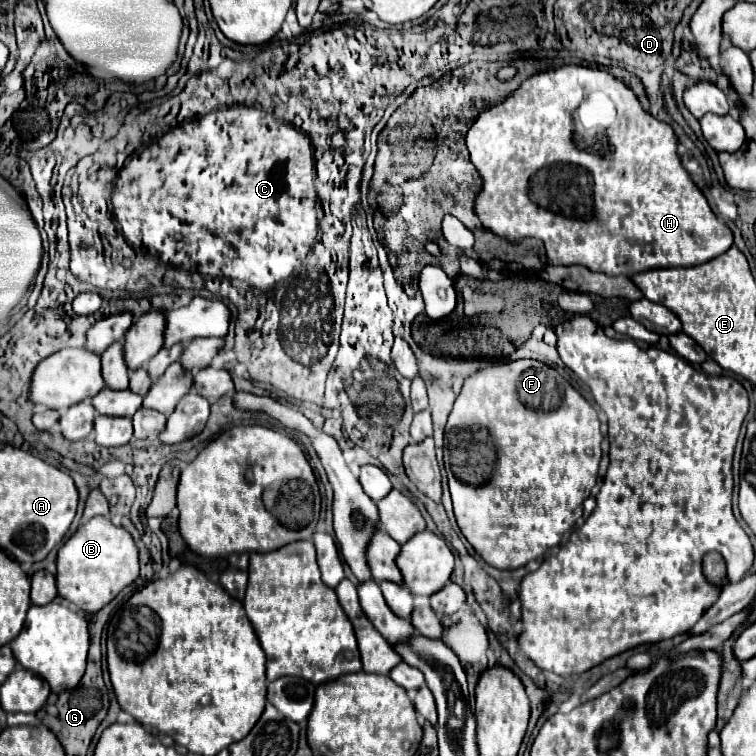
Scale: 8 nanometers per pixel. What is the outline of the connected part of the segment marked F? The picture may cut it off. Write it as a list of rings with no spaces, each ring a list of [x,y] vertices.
[[[519,359],[511,363],[493,365],[487,369],[481,369],[473,373],[469,379],[465,379],[465,385],[461,389],[461,395],[457,397],[457,403],[449,415],[449,423],[445,427],[445,469],[449,477],[449,489],[455,509],[455,519],[465,535],[465,539],[473,545],[473,549],[495,569],[519,569],[525,567],[533,559],[541,559],[545,549],[557,547],[561,539],[575,527],[577,519],[583,515],[583,501],[591,495],[591,489],[597,481],[597,469],[601,461],[601,431],[599,431],[599,417],[591,403],[587,403],[557,371],[553,371],[549,365],[533,359]]]

